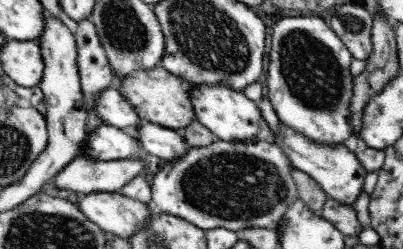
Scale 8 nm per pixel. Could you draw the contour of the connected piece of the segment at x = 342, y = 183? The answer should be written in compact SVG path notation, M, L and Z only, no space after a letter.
M282 122L277 125L274 131L270 130L273 135L273 145L282 150L282 154L286 155L291 167L309 175L322 188L328 198L335 199L344 205L353 205L357 195L363 189L363 179L366 174L365 169L359 164L353 153L350 153L344 145L334 145L334 147L314 145L312 140L295 132Z

